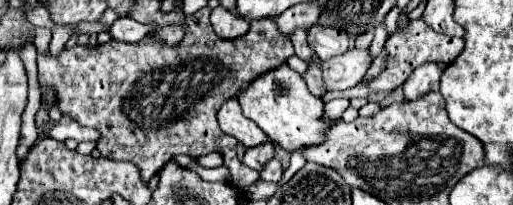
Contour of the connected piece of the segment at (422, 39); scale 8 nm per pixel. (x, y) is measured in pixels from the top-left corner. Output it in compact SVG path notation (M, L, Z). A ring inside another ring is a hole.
M421 18L411 20L405 30L395 32L395 34L387 40L385 48L387 48L387 52L389 52L389 60L387 60L387 68L385 68L383 74L379 76L379 80L373 80L369 86L357 84L357 86L351 88L351 90L327 92L325 96L321 97L321 100L327 103L332 98L343 98L343 96L351 100L353 98L361 98L361 96L369 96L371 92L395 90L395 88L399 88L399 86L407 80L407 76L409 76L419 64L425 64L425 62L447 62L447 64L449 64L449 62L453 62L453 60L457 58L457 56L453 56L453 54L457 54L457 52L455 52L455 50L457 50L457 48L455 48L455 40L449 38L449 36L445 36L445 34L437 34L435 30L431 30L429 26L425 26L425 24L421 22Z

